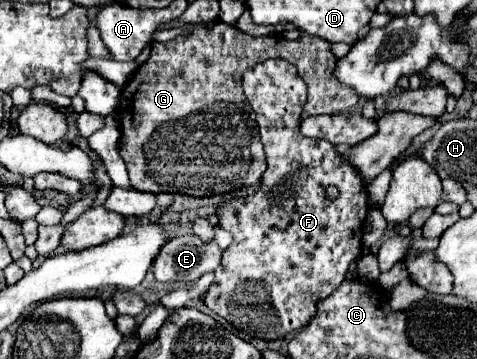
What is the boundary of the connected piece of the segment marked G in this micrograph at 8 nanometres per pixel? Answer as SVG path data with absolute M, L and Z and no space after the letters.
M222 20L212 22L212 24L192 24L192 26L194 28L192 28L190 34L178 36L178 38L166 42L166 44L162 44L162 42L154 42L152 44L152 54L150 54L148 62L142 64L138 68L138 72L132 76L132 80L124 86L120 106L114 112L114 116L118 118L118 122L122 126L122 136L120 136L116 148L118 148L118 154L122 156L122 160L126 162L132 186L136 190L140 190L140 192L154 192L154 194L158 194L158 192L176 192L176 194L188 194L188 196L210 196L210 194L226 194L226 192L242 188L242 186L254 186L254 184L260 182L260 178L262 178L262 174L266 170L266 156L264 156L264 148L262 148L262 142L260 142L260 134L258 134L256 114L254 114L252 106L248 104L248 98L242 92L242 74L244 74L246 68L256 66L256 64L260 64L260 62L264 62L268 58L284 58L284 60L288 60L290 64L296 66L298 74L306 82L306 86L308 86L308 100L306 100L302 118L314 116L314 114L338 114L338 112L346 112L346 110L350 110L358 102L358 96L350 88L342 86L332 76L332 70L336 66L336 56L332 52L332 44L328 44L328 40L320 40L318 36L312 36L312 34L306 34L306 32L302 32L302 36L298 40L286 40L286 38L280 38L280 36L260 36L260 38L254 38L250 34L244 34L244 32L236 30L236 26L232 26L232 24L224 24Z

